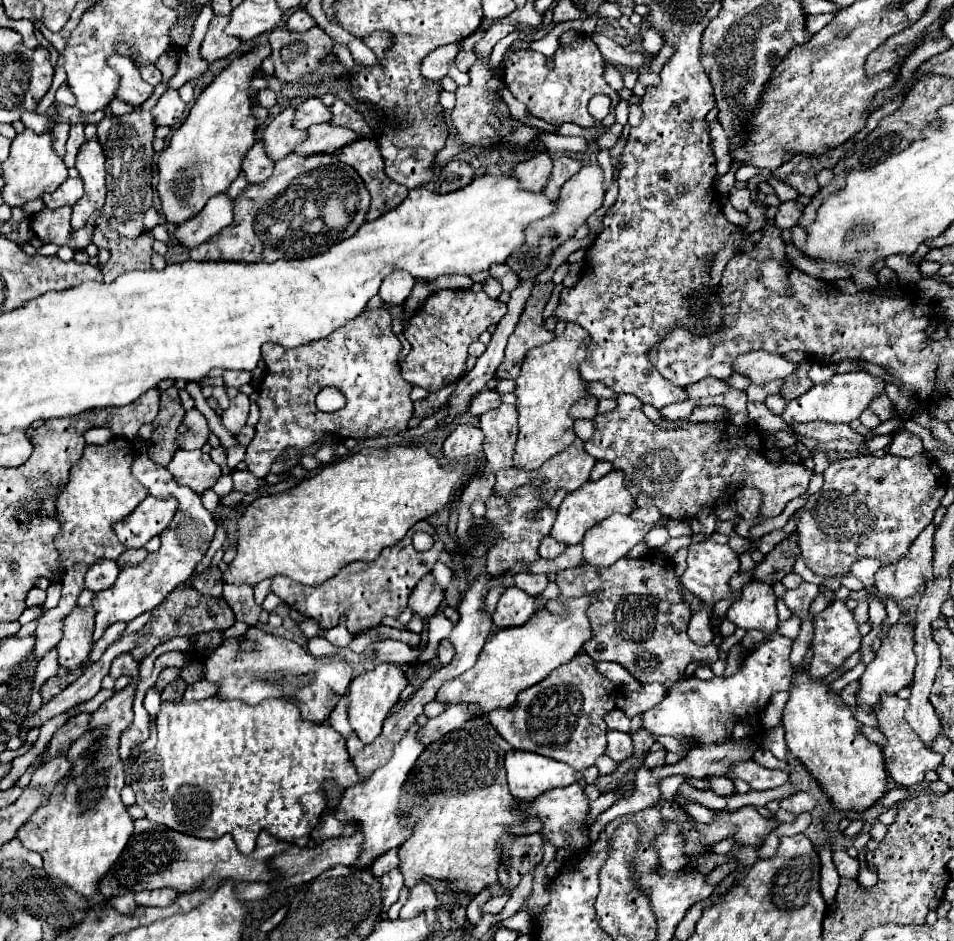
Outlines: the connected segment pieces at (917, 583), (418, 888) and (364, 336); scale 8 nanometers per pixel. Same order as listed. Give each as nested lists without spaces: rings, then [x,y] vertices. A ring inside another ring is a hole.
[[[928,525],[908,553],[892,567],[880,567],[876,573],[876,597],[880,601],[900,601],[918,595],[932,581],[932,535],[934,525]]]
[[[420,881],[412,887],[410,895],[408,895],[408,901],[406,905],[400,909],[400,919],[412,919],[416,917],[418,913],[426,913],[428,915],[428,921],[434,925],[434,909],[438,905],[438,895],[432,887],[432,883],[428,881]]]
[[[386,307],[366,309],[352,319],[352,323],[336,329],[326,339],[300,347],[264,343],[262,359],[266,363],[266,377],[258,397],[260,421],[256,425],[256,435],[246,447],[244,461],[248,471],[254,477],[264,479],[282,449],[290,445],[306,449],[324,433],[342,439],[366,439],[404,431],[412,417],[412,385],[400,375],[400,349],[402,345],[392,331],[392,315]],[[328,385],[346,395],[344,409],[324,413],[314,405],[314,397]]]

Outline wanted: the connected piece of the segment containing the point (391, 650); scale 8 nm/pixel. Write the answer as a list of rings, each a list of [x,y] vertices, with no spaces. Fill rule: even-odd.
[[[394,639],[374,643],[374,647],[376,647],[376,663],[398,663],[398,665],[416,663],[424,651],[422,647],[412,647],[406,645],[404,641]]]

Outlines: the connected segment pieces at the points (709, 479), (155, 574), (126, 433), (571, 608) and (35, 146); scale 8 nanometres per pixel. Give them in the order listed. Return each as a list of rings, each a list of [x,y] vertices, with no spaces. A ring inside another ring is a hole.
[[[618,395],[616,397],[616,407],[604,415],[598,415],[596,419],[596,433],[592,439],[584,443],[586,451],[598,459],[598,461],[610,461],[614,469],[624,471],[626,475],[626,487],[636,499],[638,507],[648,507],[656,505],[662,515],[668,519],[674,519],[678,511],[684,511],[684,519],[692,519],[696,513],[696,507],[700,503],[716,507],[718,503],[726,503],[730,495],[744,483],[746,487],[756,487],[762,491],[762,509],[760,513],[764,517],[776,517],[782,513],[788,501],[794,497],[806,493],[808,483],[812,479],[812,471],[804,467],[802,463],[770,463],[764,453],[762,453],[762,437],[752,425],[736,427],[730,425],[728,421],[718,421],[718,423],[692,423],[682,429],[672,429],[664,431],[652,425],[652,421],[642,413],[642,403],[634,395]]]
[[[146,447],[138,449],[138,455],[136,455],[134,465],[132,465],[132,475],[144,487],[148,487],[148,491],[152,495],[156,495],[156,497],[168,497],[168,495],[176,497],[178,499],[178,509],[176,509],[176,517],[172,519],[172,523],[160,535],[162,547],[156,553],[148,553],[148,557],[140,565],[122,567],[116,583],[108,591],[96,593],[96,597],[92,601],[92,605],[96,607],[94,639],[98,639],[106,631],[108,625],[112,625],[116,621],[126,621],[128,623],[134,617],[142,615],[144,611],[150,611],[156,605],[160,605],[170,591],[174,591],[180,583],[184,583],[190,577],[192,569],[200,563],[200,559],[208,551],[210,541],[212,541],[214,531],[216,531],[216,521],[214,521],[212,513],[202,507],[200,495],[194,493],[190,487],[178,485],[164,467],[156,467],[148,459]]]
[[[154,387],[152,391],[146,391],[140,399],[136,399],[136,403],[96,409],[96,427],[108,427],[112,433],[132,439],[144,423],[152,423],[156,419],[158,403],[160,391]]]
[[[600,591],[582,597],[570,597],[564,603],[562,613],[550,613],[548,609],[540,609],[532,623],[524,627],[500,629],[486,643],[476,661],[476,665],[456,679],[444,683],[438,691],[438,699],[450,705],[454,703],[476,703],[480,705],[480,715],[486,715],[498,707],[512,707],[516,695],[550,675],[556,667],[572,661],[582,645],[592,637],[592,627],[588,619],[590,599]]]
[[[24,129],[24,133],[16,135],[10,147],[10,157],[4,161],[2,177],[6,179],[6,185],[2,189],[4,203],[10,207],[22,207],[26,201],[40,199],[42,193],[56,191],[68,177],[68,167],[64,165],[64,159],[54,149],[54,135],[52,131],[46,133],[34,133],[32,129]]]

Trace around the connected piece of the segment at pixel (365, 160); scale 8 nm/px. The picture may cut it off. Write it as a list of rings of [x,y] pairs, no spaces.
[[[360,139],[350,145],[344,145],[340,151],[334,153],[342,163],[352,165],[362,181],[366,183],[366,189],[370,191],[372,203],[366,219],[376,219],[388,211],[392,211],[396,205],[400,205],[408,189],[404,185],[394,183],[384,173],[384,161],[380,155],[380,147],[376,139]]]

